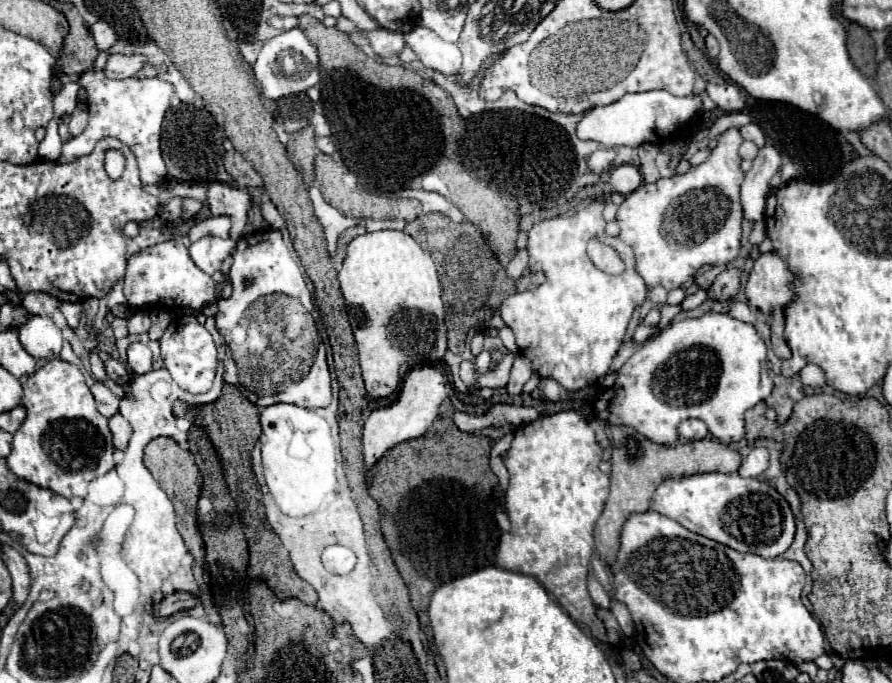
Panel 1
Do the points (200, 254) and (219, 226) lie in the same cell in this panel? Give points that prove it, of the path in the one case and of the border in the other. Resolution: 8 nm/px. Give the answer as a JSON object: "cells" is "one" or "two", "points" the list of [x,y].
{"cells":"two","points":[[192,243],[197,242],[197,240],[200,240],[205,236],[216,236],[222,238],[223,240],[230,239]]}

